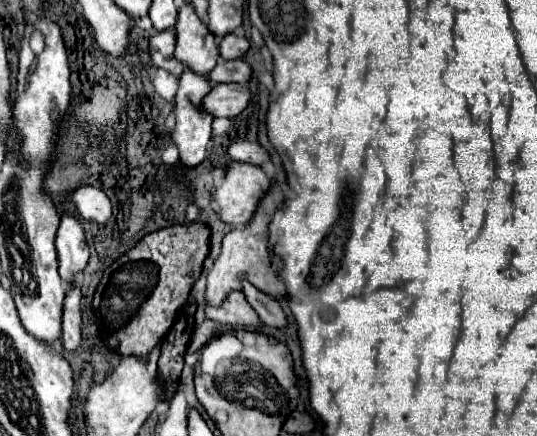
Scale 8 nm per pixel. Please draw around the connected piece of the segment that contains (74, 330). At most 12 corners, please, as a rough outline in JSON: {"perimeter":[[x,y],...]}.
{"perimeter":[[80,287],[66,291],[62,313],[64,349],[80,347]]}

